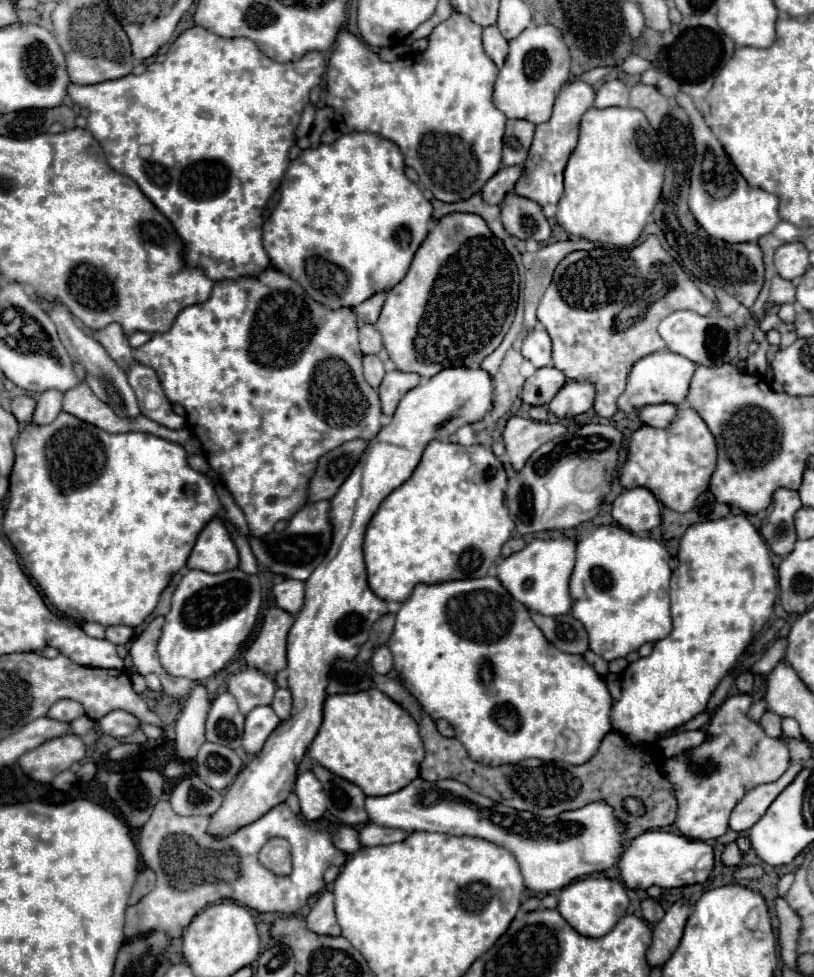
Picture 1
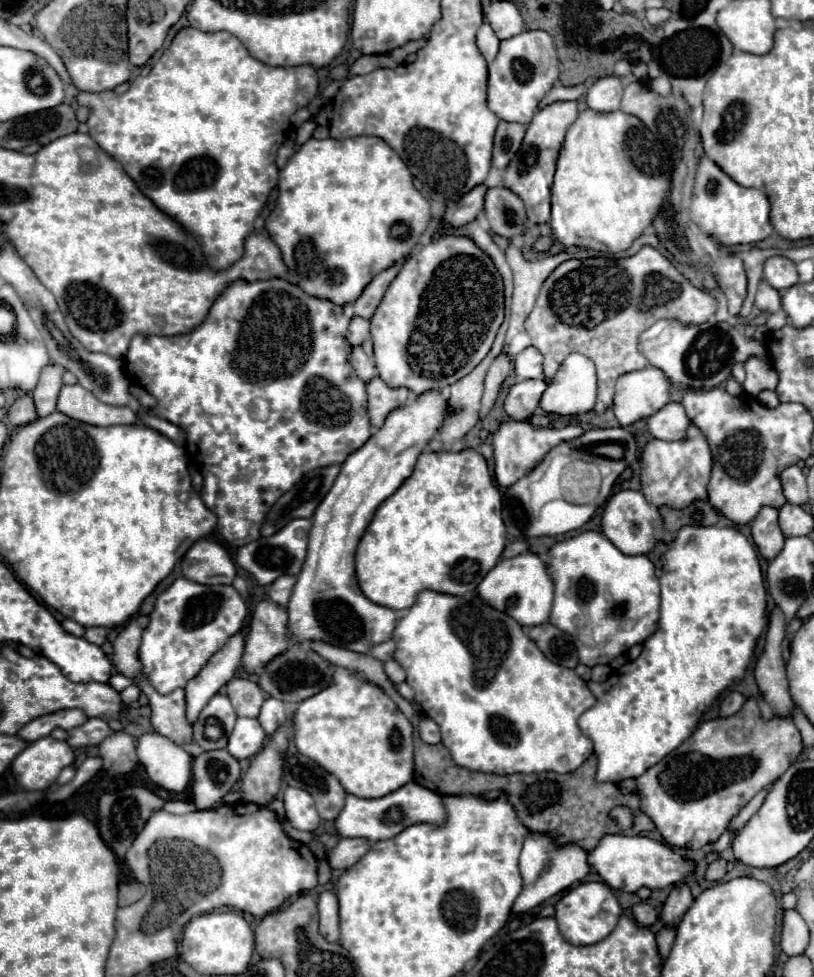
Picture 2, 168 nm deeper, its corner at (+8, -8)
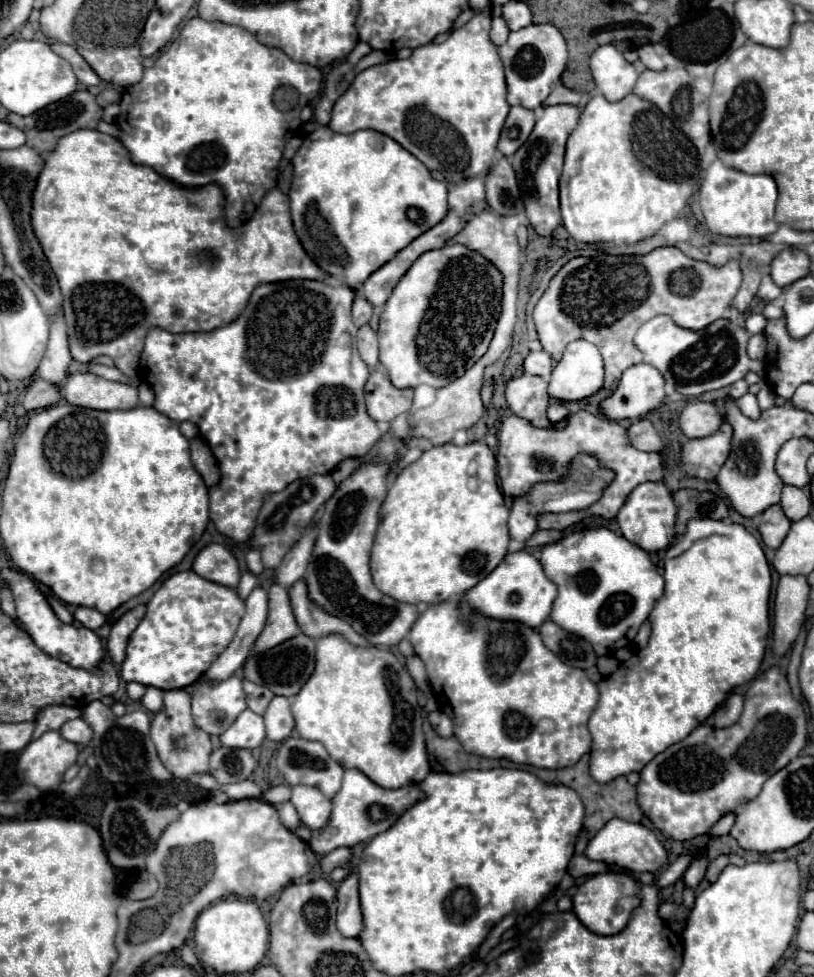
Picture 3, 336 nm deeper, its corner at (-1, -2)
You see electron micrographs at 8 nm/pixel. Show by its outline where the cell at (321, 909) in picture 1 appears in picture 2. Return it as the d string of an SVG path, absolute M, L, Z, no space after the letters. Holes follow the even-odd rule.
M324 891L318 897L318 915L320 915L320 933L330 943L338 943L340 937L340 919L338 919L338 899L332 891Z

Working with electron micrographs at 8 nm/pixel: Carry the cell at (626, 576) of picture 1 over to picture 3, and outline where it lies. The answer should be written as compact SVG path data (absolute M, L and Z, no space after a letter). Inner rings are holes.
M605 527L575 531L563 537L561 541L545 545L541 549L541 565L545 569L545 575L559 589L559 595L553 603L551 619L557 621L557 625L561 625L563 629L577 633L579 637L585 637L585 641L593 645L597 655L613 655L615 649L629 645L635 639L639 627L647 621L649 613L653 611L655 603L659 601L665 589L665 581L657 573L657 567L651 561L649 553L645 553L645 549L625 541L625 537Z

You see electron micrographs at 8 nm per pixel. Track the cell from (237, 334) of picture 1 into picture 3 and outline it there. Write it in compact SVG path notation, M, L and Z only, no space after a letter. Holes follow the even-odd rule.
M279 281L279 283L265 283L259 285L251 299L251 317L249 311L243 311L235 321L211 331L211 333L179 333L179 335L171 335L165 329L153 327L149 329L147 337L145 337L145 347L141 353L141 361L139 361L139 369L137 375L151 385L151 389L155 391L155 403L153 407L159 413L165 413L169 419L173 421L191 421L199 427L201 437L205 439L205 443L211 447L219 469L221 469L221 481L209 489L209 511L211 511L211 519L215 523L215 527L227 535L229 539L237 541L237 543L245 543L253 537L253 529L257 525L257 515L263 507L263 501L273 495L283 491L291 481L297 481L301 477L309 477L315 473L331 473L341 461L345 459L361 459L365 453L369 453L369 449L373 449L373 445L379 441L381 431L377 427L377 423L369 417L367 413L367 405L365 405L365 381L361 379L361 393L357 395L357 379L353 375L353 365L351 365L351 355L353 355L353 347L351 347L351 335L347 329L353 327L351 321L351 307L353 307L353 299L355 293L349 287L333 287L325 281Z

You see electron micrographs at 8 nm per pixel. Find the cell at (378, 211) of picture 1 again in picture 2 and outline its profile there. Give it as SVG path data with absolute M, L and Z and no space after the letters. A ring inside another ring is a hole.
M350 137L350 139L308 139L286 163L286 167L280 171L280 183L278 183L280 195L276 201L276 209L270 213L270 217L266 219L266 229L270 233L270 237L276 241L276 245L282 251L284 263L290 271L290 279L300 285L304 289L304 293L314 295L314 297L322 297L322 299L330 299L336 305L346 305L346 303L354 303L358 299L358 295L364 291L364 287L384 269L388 269L390 265L402 261L418 243L420 235L426 231L432 213L430 213L430 203L428 199L414 187L412 183L412 175L406 167L406 163L380 139L380 137Z

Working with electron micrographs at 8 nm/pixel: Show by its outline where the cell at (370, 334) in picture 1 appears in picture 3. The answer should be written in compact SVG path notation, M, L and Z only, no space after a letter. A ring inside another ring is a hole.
M357 297L353 301L353 323L357 327L363 327L371 321L371 315L373 315L373 307L369 305L369 301L365 301L363 297Z

